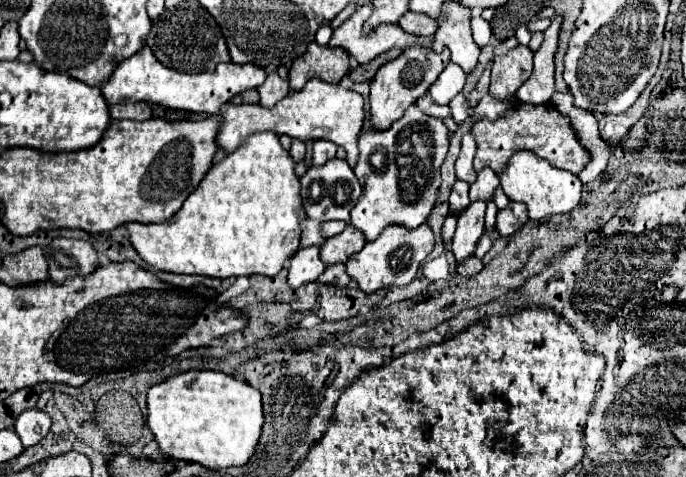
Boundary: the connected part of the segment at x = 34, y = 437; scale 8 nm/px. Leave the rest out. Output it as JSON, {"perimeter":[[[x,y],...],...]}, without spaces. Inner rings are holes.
{"perimeter":[[[32,408],[18,416],[14,430],[20,436],[22,444],[28,448],[38,444],[50,432],[50,426],[52,426],[50,416],[46,416],[46,412],[40,412],[38,408]]]}

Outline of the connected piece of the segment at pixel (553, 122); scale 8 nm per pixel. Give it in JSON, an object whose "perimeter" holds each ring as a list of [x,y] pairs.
{"perimeter":[[[510,96],[508,100],[510,100],[510,110],[506,110],[502,118],[498,118],[496,122],[480,120],[472,126],[474,138],[478,142],[478,152],[474,158],[476,172],[488,166],[498,174],[498,168],[502,168],[502,164],[506,164],[506,160],[510,160],[510,156],[520,150],[534,152],[536,156],[542,156],[542,160],[554,164],[554,168],[568,170],[574,174],[578,174],[586,166],[588,162],[586,148],[578,142],[578,136],[570,126],[568,116],[562,116],[558,110],[552,110],[550,106],[522,104],[518,102],[516,96]]]}

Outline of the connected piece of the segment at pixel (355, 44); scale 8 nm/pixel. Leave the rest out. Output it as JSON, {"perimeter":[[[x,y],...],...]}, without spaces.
{"perimeter":[[[372,2],[358,8],[338,30],[334,30],[328,46],[342,48],[358,64],[368,64],[378,54],[386,52],[388,48],[406,48],[416,42],[416,36],[404,32],[398,24],[382,24],[370,36],[362,36],[362,24],[372,14]]]}

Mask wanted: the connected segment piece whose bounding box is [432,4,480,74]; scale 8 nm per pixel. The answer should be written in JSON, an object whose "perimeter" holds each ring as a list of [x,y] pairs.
{"perimeter":[[[448,4],[444,8],[444,18],[438,24],[434,34],[434,52],[442,52],[444,46],[450,50],[450,62],[458,64],[466,74],[472,72],[478,64],[478,46],[472,40],[470,30],[472,12],[460,4]]]}

